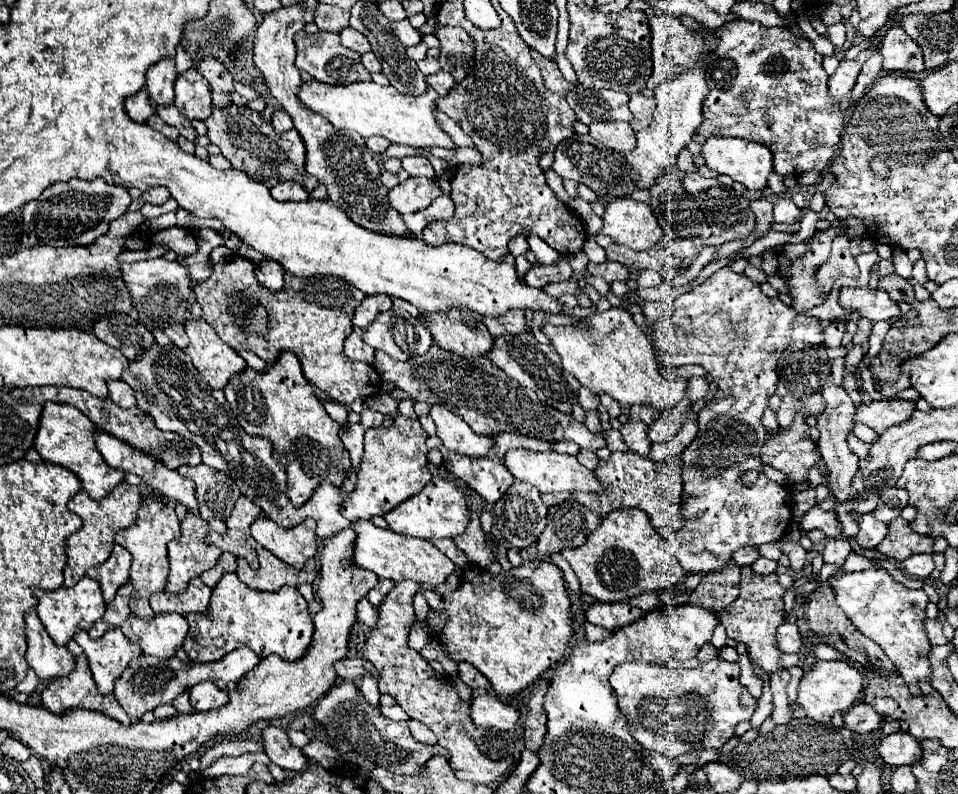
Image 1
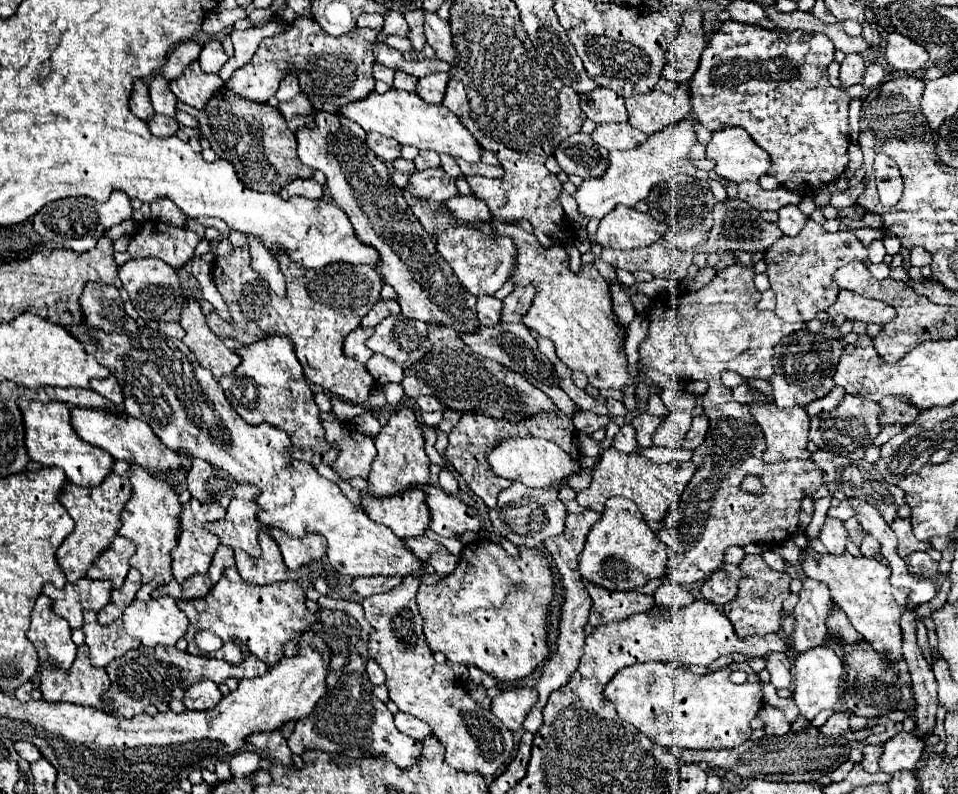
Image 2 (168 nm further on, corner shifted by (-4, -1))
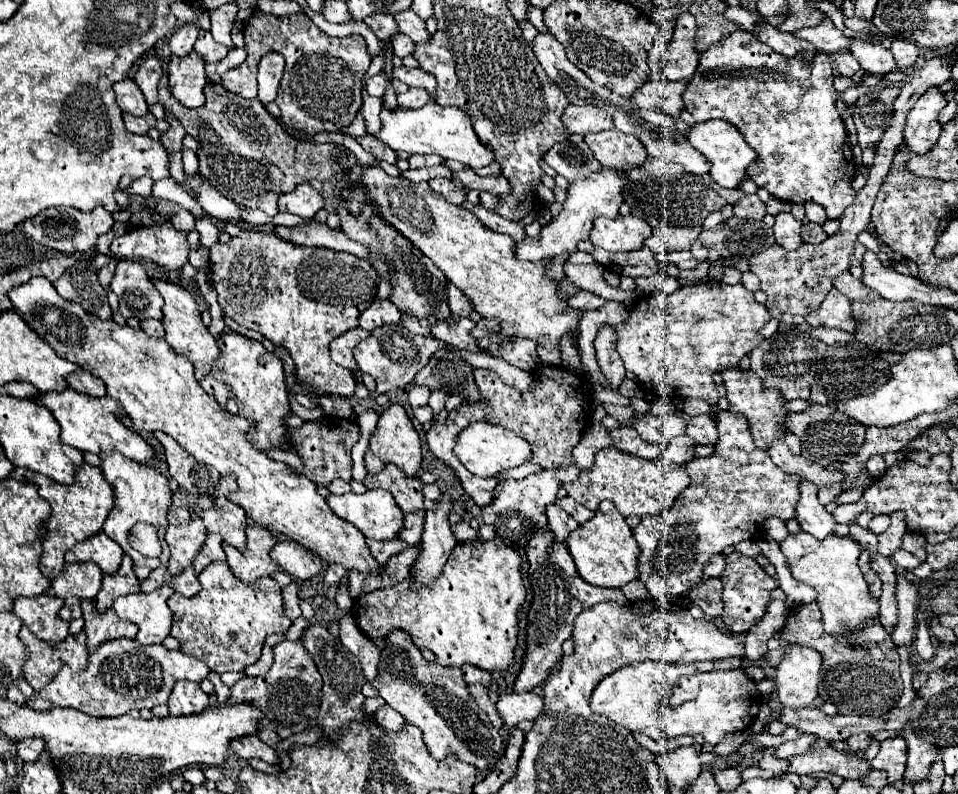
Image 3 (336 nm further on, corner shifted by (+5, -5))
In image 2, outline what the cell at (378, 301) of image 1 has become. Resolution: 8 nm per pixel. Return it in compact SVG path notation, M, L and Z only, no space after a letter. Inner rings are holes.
M378 301L362 319L362 327L376 327L384 317L388 315L398 315L400 313L400 305L398 301Z

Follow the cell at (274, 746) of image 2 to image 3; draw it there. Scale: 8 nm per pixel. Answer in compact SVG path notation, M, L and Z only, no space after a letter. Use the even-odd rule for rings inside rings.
M247 735L247 737L239 737L239 739L233 739L231 741L231 749L243 757L243 759L253 759L253 757L259 757L267 763L279 763L279 757L277 757L277 751L269 745L265 745L257 735Z

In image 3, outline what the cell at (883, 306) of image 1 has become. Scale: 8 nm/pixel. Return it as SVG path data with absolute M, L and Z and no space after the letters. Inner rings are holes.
M831 289L821 303L821 307L805 317L811 327L827 327L827 329L843 329L849 333L855 333L859 329L861 321L853 317L853 303L843 297L837 289Z

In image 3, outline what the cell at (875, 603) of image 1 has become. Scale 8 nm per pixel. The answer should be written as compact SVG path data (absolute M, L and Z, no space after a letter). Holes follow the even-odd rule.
M799 531L797 535L789 535L781 543L781 551L787 557L791 573L797 581L811 585L817 591L817 603L823 613L823 625L827 633L835 633L835 637L845 639L855 645L857 627L879 621L879 599L875 599L869 591L869 585L859 571L857 559L861 553L859 543L849 537L831 535L823 541L815 541L809 533Z

